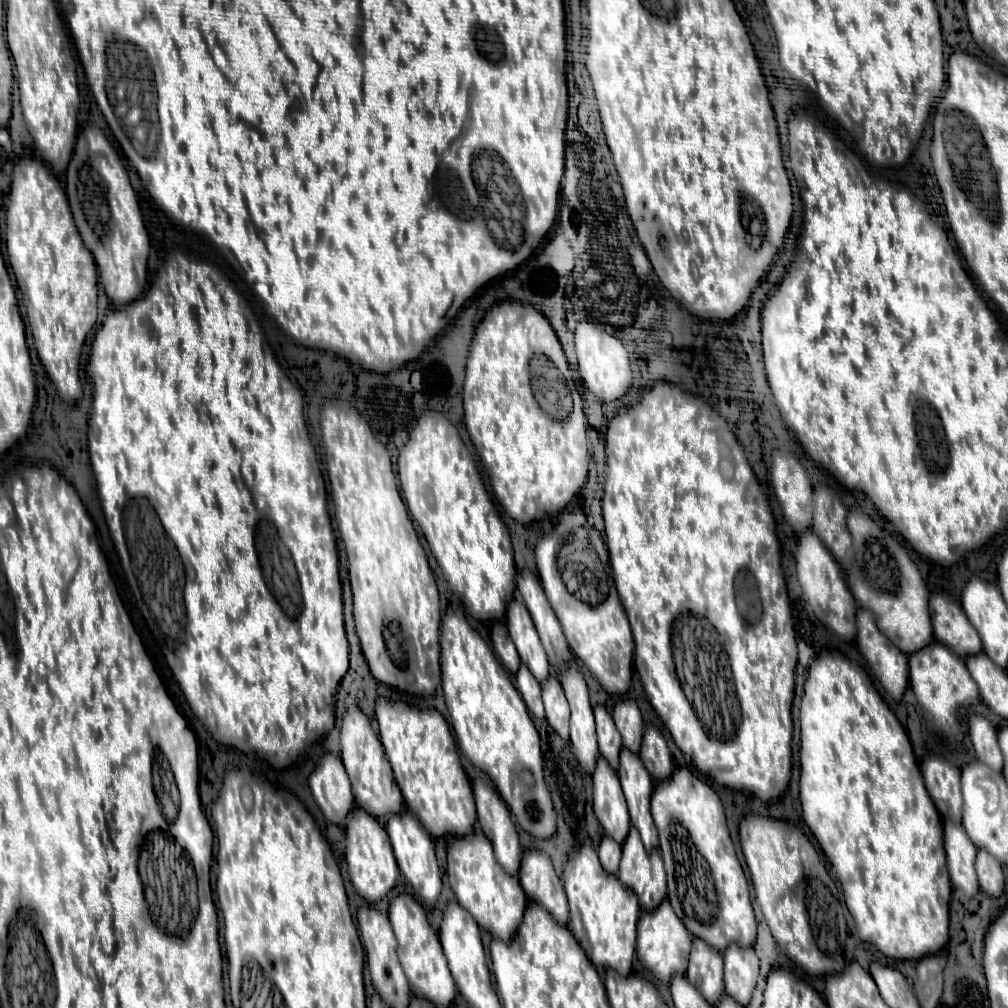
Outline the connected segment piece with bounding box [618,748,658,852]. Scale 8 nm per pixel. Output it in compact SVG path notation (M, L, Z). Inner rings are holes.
M622 748L620 752L618 776L628 802L632 824L640 830L642 842L650 852L658 846L658 832L650 814L650 796L654 788L652 776L646 772L646 768L642 768L642 760L638 760L638 754L630 752L628 748Z

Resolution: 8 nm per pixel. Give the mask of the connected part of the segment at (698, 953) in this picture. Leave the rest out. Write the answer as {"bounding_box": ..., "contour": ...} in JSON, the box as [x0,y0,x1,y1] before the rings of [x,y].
{"bounding_box":[686,938,724,1006],"contour":[[[694,938],[690,964],[686,970],[688,980],[702,992],[702,996],[716,1006],[724,992],[724,978],[722,978],[722,954],[710,948],[704,940]]]}

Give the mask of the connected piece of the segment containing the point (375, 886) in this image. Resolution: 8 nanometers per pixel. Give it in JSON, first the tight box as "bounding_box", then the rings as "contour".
{"bounding_box":[346,808,400,902],"contour":[[[354,808],[346,820],[346,864],[350,872],[350,880],[356,892],[368,902],[376,902],[384,898],[396,884],[400,872],[398,864],[394,864],[394,850],[390,848],[390,838],[386,836],[386,820],[374,820],[362,808]]]}

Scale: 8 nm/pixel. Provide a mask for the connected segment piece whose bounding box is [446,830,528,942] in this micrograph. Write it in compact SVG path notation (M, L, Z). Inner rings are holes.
M474 830L464 838L448 836L446 852L448 852L446 872L460 906L472 914L480 928L492 932L492 936L502 938L504 942L510 942L514 932L522 924L524 910L528 904L526 894L522 892L522 884L518 884L518 878L506 876L506 872L498 868L494 846L490 844L490 840L486 840L486 836L482 836L482 830Z

